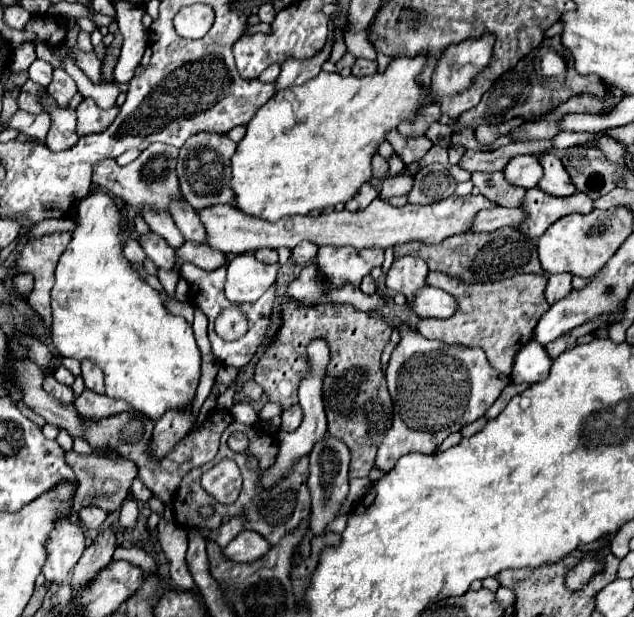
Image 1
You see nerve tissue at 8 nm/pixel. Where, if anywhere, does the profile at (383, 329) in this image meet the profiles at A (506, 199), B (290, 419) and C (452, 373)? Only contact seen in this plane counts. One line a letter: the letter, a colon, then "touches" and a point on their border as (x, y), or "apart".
A: apart
B: touches (290, 406)
C: touches (392, 417)

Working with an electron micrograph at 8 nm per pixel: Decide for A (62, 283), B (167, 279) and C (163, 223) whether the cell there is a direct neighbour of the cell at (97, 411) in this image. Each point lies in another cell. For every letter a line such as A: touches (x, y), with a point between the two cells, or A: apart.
A: touches (119, 399)
B: apart
C: apart

